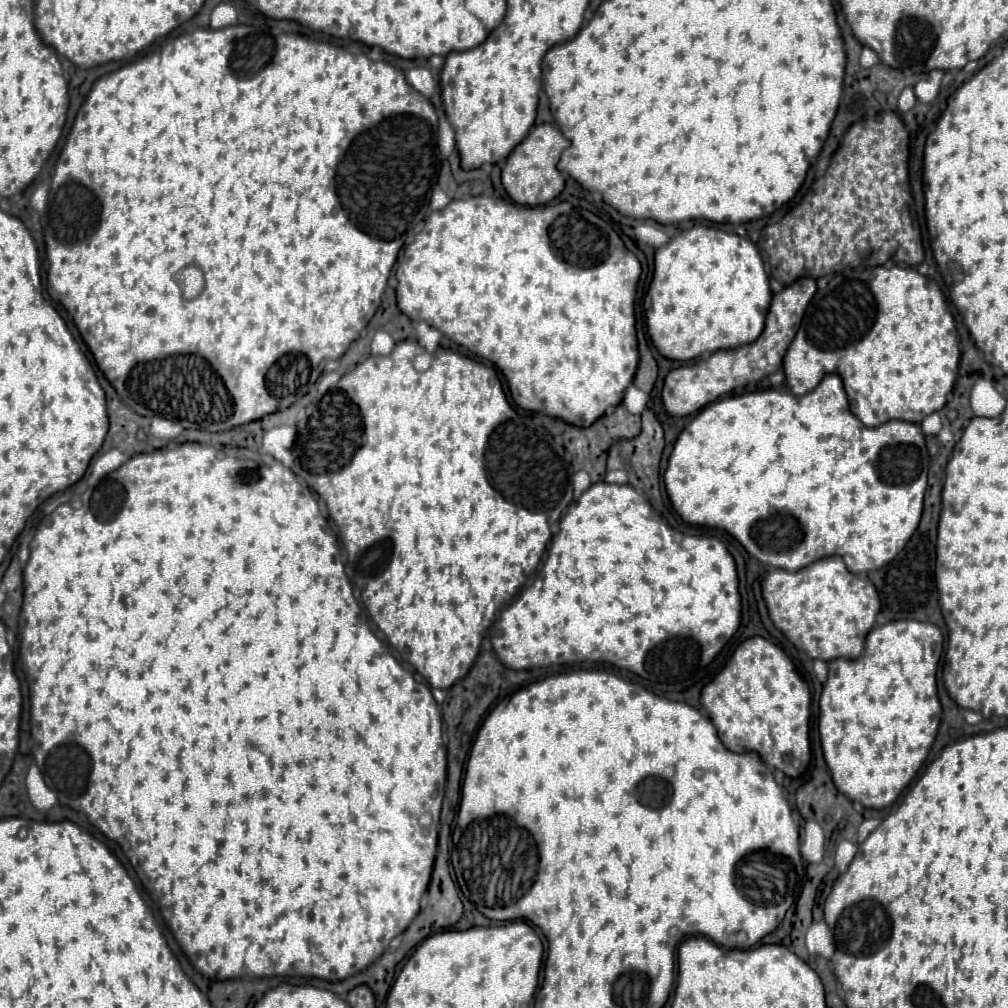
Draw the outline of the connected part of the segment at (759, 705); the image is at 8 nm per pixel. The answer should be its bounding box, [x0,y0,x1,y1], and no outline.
[701,636,811,778]

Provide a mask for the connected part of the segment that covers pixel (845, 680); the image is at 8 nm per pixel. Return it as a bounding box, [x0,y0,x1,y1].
[819,620,943,808]

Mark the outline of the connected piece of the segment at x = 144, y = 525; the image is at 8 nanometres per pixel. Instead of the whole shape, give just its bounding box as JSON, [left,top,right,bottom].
[19,442,447,982]

